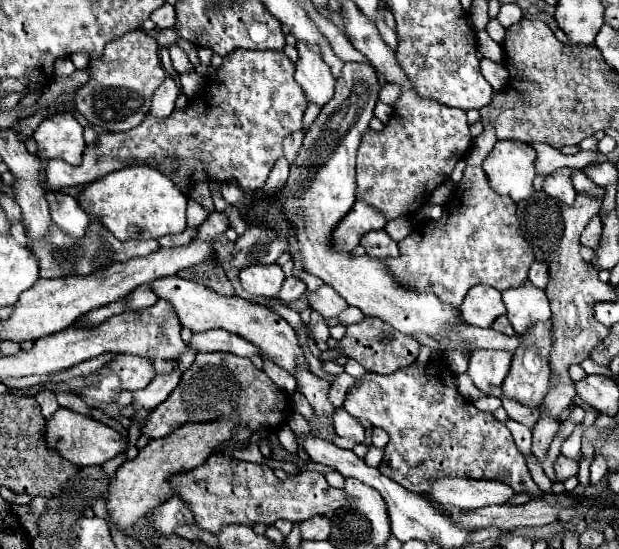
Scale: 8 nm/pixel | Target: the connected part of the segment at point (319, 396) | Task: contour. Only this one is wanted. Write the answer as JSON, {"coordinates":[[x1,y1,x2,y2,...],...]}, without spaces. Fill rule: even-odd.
{"coordinates":[[298,367,296,371,296,381,298,381,298,389,308,397,314,413,318,415,318,419,322,423,328,423,330,425,330,413,334,411,334,407,328,403,328,389,330,389,330,383,316,377,314,373]]}

